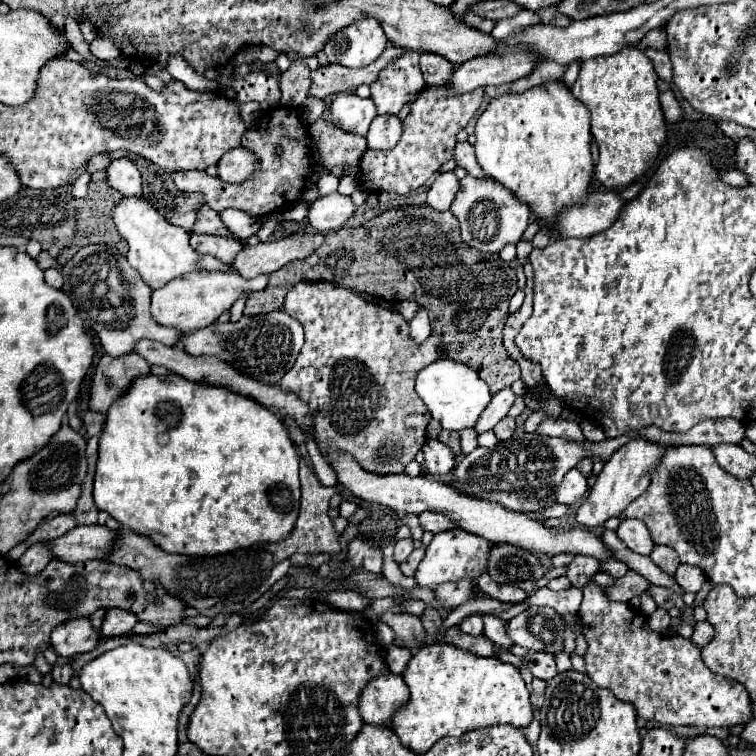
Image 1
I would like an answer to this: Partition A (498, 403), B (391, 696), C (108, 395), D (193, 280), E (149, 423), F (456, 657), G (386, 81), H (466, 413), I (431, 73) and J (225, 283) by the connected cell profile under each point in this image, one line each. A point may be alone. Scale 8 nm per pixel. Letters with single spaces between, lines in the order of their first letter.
A
B
C
D J
E
F
G
H
I

